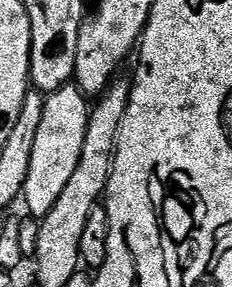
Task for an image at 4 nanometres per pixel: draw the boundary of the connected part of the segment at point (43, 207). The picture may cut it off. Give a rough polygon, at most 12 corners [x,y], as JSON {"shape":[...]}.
{"shape":[[75,85],[45,98],[22,192],[50,213],[78,169],[89,100]]}

